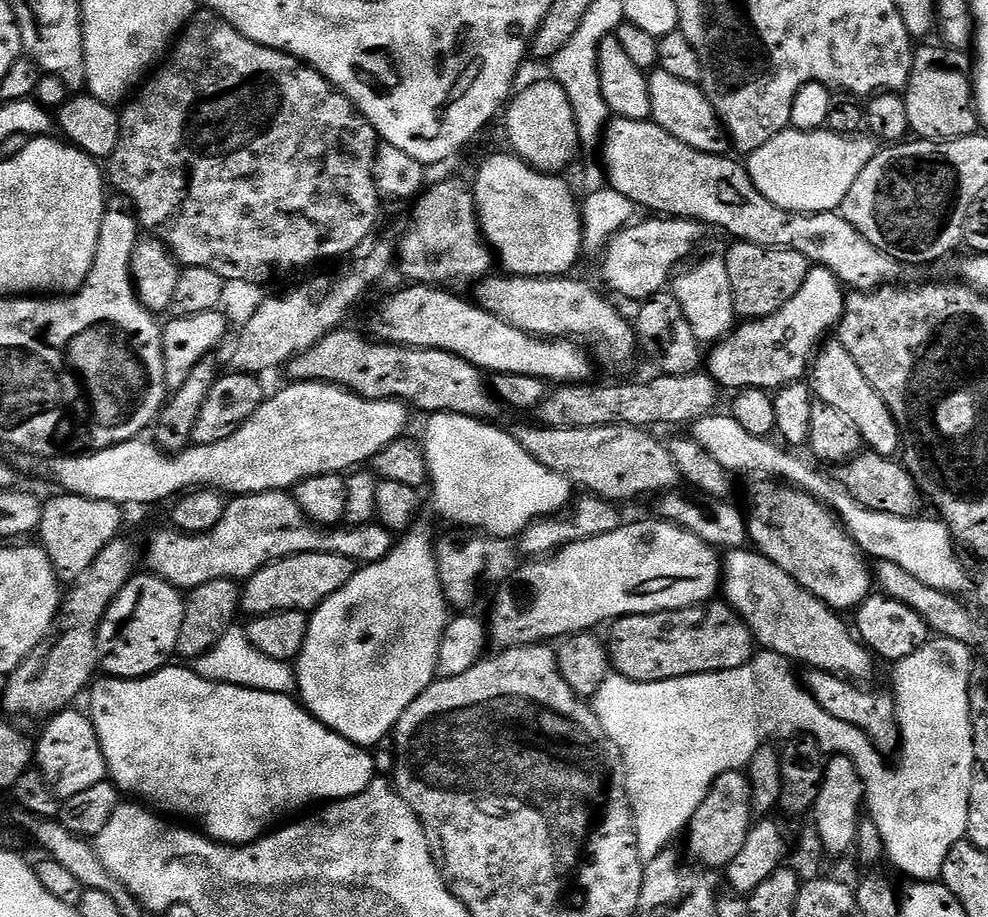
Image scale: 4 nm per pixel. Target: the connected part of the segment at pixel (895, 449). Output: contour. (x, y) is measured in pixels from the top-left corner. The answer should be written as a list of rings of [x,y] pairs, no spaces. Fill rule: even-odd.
[[[838,342],[825,343],[811,373],[814,385],[814,396],[819,403],[834,406],[841,414],[846,414],[854,426],[858,426],[858,434],[862,434],[865,445],[879,456],[895,457],[902,448],[900,427],[890,414],[886,402],[866,382],[866,378],[858,370],[858,366],[850,358],[850,354]],[[816,368],[816,373],[815,372]],[[816,383],[816,384],[815,384]]]

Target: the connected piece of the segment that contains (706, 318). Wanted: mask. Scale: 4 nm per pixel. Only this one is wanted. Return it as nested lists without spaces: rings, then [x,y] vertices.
[[[718,256],[700,260],[693,268],[687,268],[671,281],[670,291],[678,298],[678,306],[682,306],[682,314],[686,314],[686,322],[690,322],[696,341],[701,346],[715,346],[725,340],[738,324],[730,274],[726,274],[723,259]]]

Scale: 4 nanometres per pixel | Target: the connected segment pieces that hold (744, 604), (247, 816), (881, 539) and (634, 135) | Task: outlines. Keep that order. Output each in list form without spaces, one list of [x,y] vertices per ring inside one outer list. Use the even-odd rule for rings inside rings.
[[[732,550],[722,560],[722,596],[733,610],[742,617],[748,629],[752,631],[755,643],[763,651],[782,654],[788,661],[797,665],[805,664],[805,669],[828,672],[851,682],[866,682],[872,676],[874,657],[859,639],[853,629],[843,624],[841,617],[833,609],[810,594],[786,570],[770,562],[755,550]]]
[[[165,666],[159,672],[154,672],[151,676],[138,680],[97,679],[87,693],[86,701],[88,700],[89,708],[87,708],[87,711],[90,713],[94,730],[98,734],[98,742],[102,746],[102,754],[106,758],[106,766],[108,767],[107,779],[114,785],[117,793],[124,795],[125,792],[128,795],[125,797],[135,798],[137,801],[143,802],[161,813],[173,812],[176,816],[189,816],[193,820],[191,823],[209,840],[215,841],[217,844],[239,846],[242,844],[253,844],[273,826],[279,825],[285,818],[296,814],[291,814],[291,812],[296,812],[299,808],[306,807],[307,804],[320,806],[325,802],[345,800],[351,796],[357,796],[362,794],[362,790],[369,788],[373,780],[377,779],[376,764],[372,761],[372,756],[368,753],[371,751],[367,747],[352,744],[346,738],[342,738],[338,733],[333,732],[331,728],[327,728],[322,721],[316,719],[315,716],[311,716],[308,711],[301,707],[291,695],[270,694],[269,692],[250,690],[242,686],[215,684],[199,676],[191,667],[172,667]]]
[[[713,414],[702,420],[696,420],[690,426],[690,438],[698,442],[698,446],[702,446],[702,450],[706,450],[706,454],[710,454],[710,458],[714,458],[718,466],[722,466],[730,474],[745,472],[748,476],[775,478],[777,481],[787,482],[803,490],[807,495],[816,497],[820,503],[827,504],[836,513],[852,541],[859,546],[865,557],[873,561],[885,560],[902,566],[906,574],[912,574],[918,582],[936,591],[964,594],[960,592],[971,590],[972,576],[968,573],[967,566],[960,561],[961,553],[958,551],[958,545],[948,533],[948,526],[943,520],[909,518],[870,510],[856,501],[843,483],[835,479],[832,481],[830,477],[815,472],[810,465],[803,464],[796,456],[791,456],[796,454],[785,450],[779,443],[771,444],[773,442],[771,439],[742,430],[742,426],[738,426],[738,422],[731,414],[720,415]]]
[[[609,119],[604,130],[602,143],[598,149],[604,155],[602,167],[607,187],[618,190],[625,198],[635,204],[637,209],[649,208],[649,213],[659,214],[664,218],[695,220],[701,225],[713,224],[724,232],[729,232],[736,242],[756,244],[759,248],[788,248],[807,258],[813,265],[830,270],[840,279],[841,285],[857,292],[870,292],[873,288],[885,287],[889,282],[896,282],[902,271],[901,265],[892,260],[882,250],[878,250],[839,211],[835,212],[787,212],[785,208],[774,206],[754,186],[748,177],[748,169],[743,163],[735,164],[727,155],[699,153],[677,140],[666,130],[646,120]]]

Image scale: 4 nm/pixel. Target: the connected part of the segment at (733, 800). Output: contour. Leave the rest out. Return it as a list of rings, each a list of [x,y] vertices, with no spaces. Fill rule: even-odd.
[[[731,772],[722,774],[712,784],[708,797],[698,806],[692,820],[688,823],[686,837],[688,836],[688,852],[700,864],[708,868],[725,866],[738,855],[742,845],[746,842],[746,834],[754,817],[751,813],[750,788],[744,772]]]

